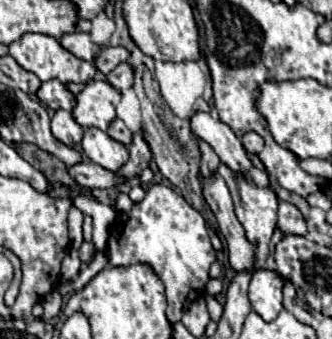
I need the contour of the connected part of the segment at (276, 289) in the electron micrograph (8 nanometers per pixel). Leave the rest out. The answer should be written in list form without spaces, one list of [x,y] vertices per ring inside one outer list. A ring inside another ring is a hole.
[[[257,269],[249,285],[249,301],[265,321],[273,321],[283,309],[283,277],[273,269]]]

